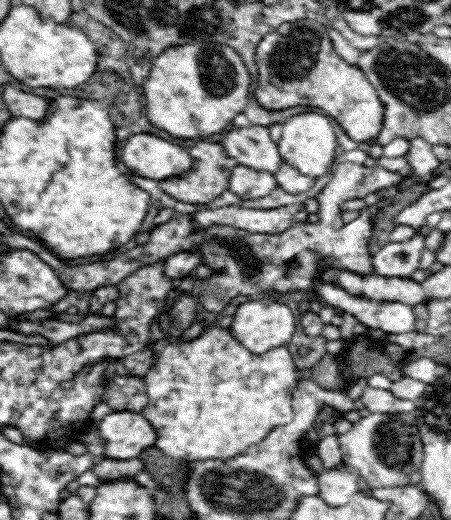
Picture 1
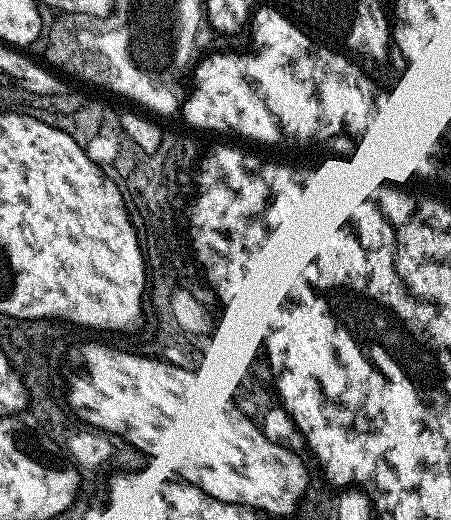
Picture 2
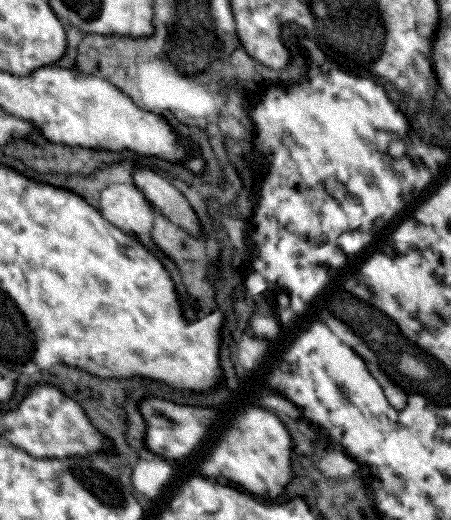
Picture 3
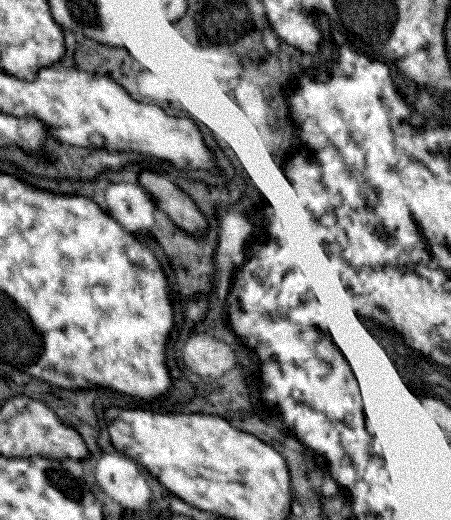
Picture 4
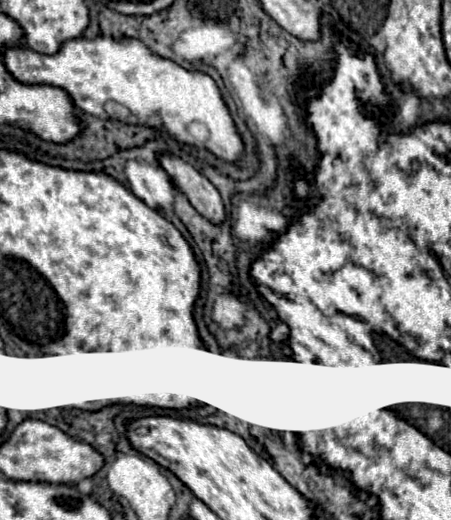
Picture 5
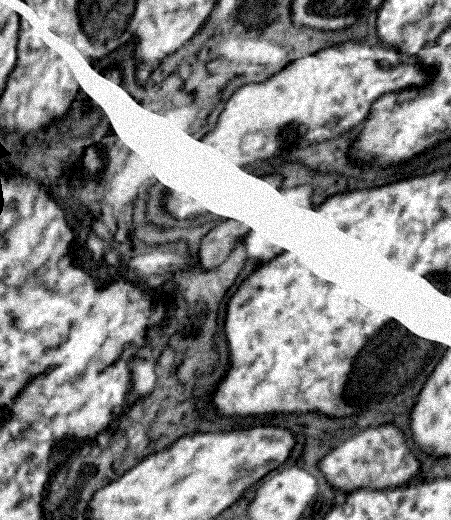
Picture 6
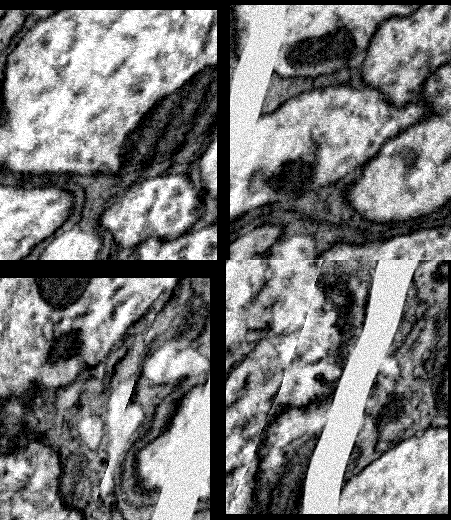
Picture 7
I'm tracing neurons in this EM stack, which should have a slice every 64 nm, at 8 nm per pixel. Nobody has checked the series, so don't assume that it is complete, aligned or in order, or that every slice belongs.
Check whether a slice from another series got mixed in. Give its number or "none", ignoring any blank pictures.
1

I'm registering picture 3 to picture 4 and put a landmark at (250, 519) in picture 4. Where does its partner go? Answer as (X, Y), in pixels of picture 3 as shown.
(254, 486)

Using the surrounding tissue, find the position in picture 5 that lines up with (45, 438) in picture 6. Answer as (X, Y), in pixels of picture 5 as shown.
(380, 440)

